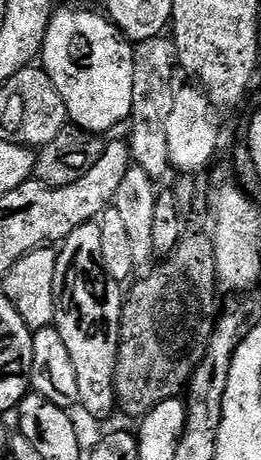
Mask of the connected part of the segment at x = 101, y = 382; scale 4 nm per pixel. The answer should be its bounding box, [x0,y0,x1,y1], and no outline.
[53,222,125,415]

